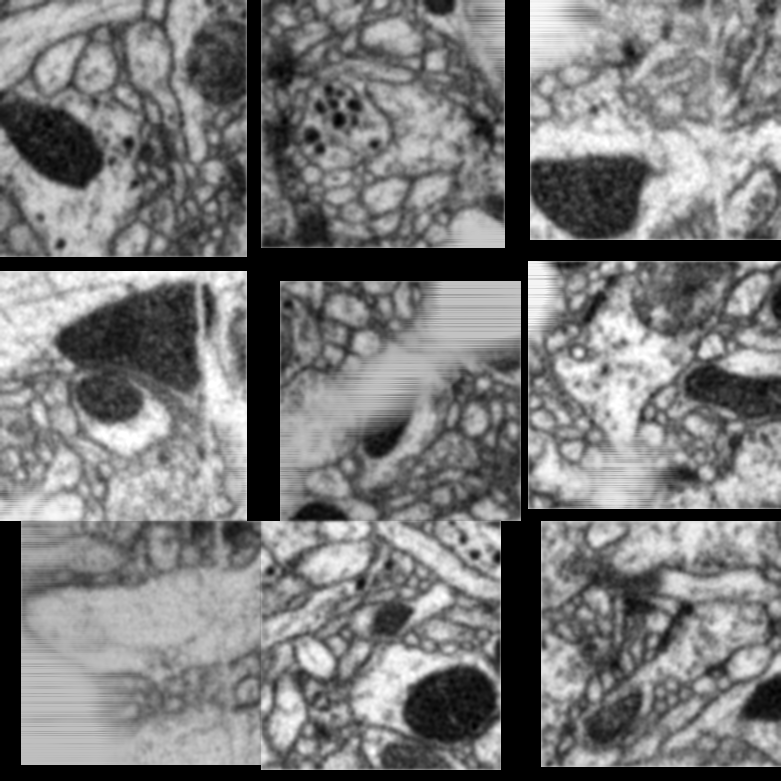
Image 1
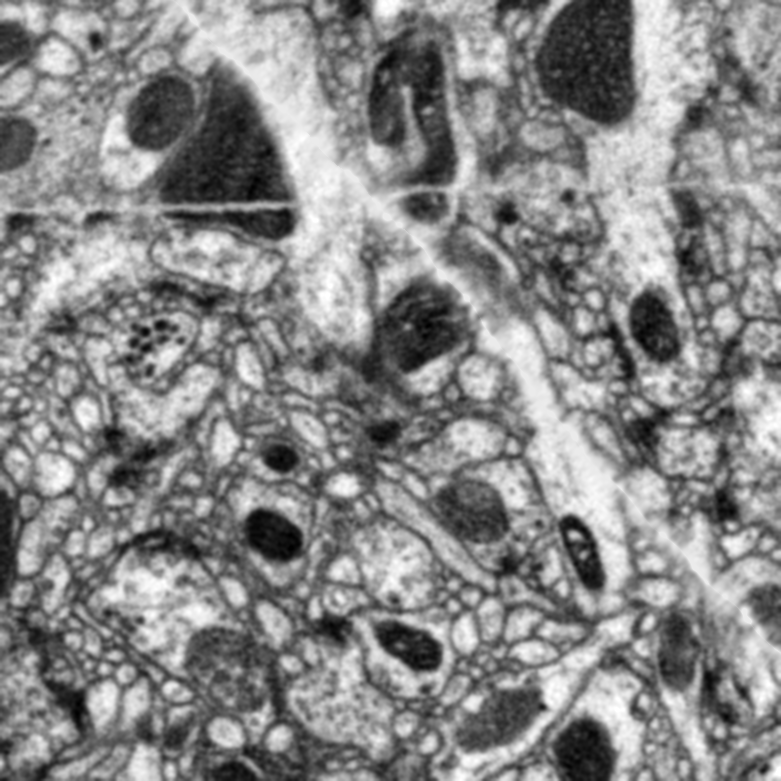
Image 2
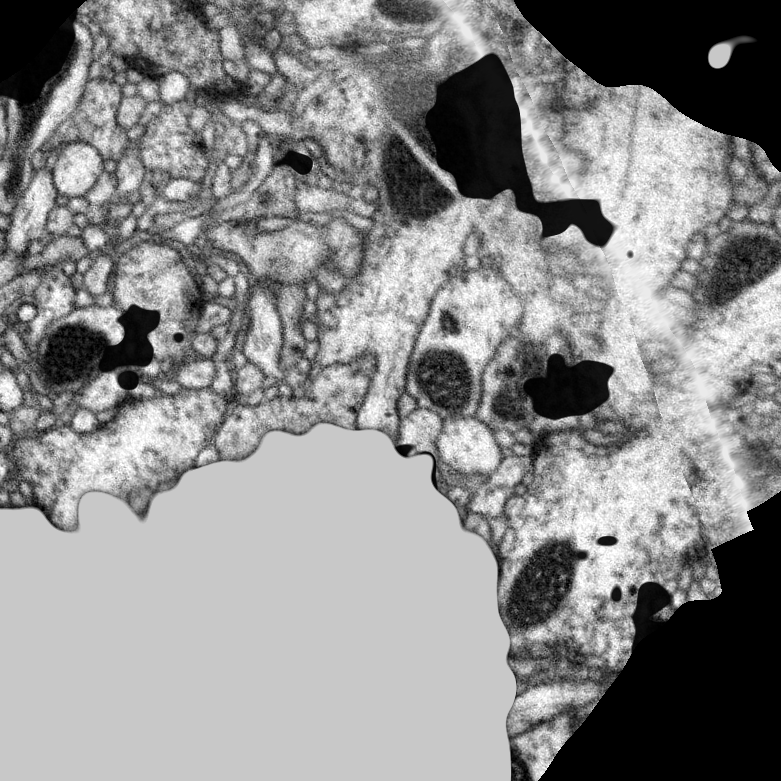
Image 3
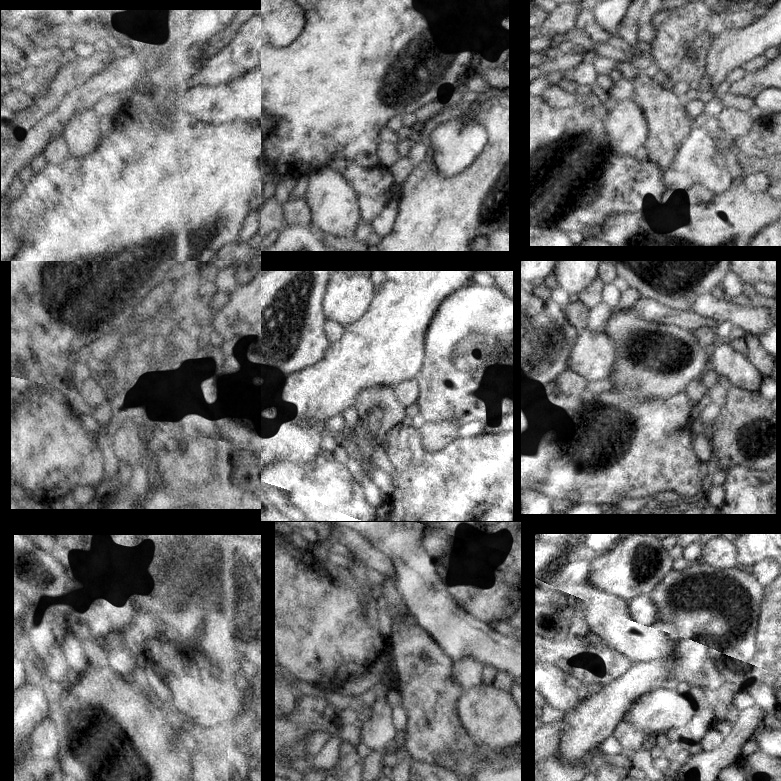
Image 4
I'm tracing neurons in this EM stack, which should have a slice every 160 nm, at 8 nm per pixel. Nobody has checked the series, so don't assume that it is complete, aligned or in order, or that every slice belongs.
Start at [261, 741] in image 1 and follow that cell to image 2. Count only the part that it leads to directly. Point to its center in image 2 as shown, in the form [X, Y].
[548, 567]

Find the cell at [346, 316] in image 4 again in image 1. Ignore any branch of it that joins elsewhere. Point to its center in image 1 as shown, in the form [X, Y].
[99, 69]

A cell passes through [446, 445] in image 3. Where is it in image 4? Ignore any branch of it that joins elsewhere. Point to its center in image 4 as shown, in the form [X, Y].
[336, 207]

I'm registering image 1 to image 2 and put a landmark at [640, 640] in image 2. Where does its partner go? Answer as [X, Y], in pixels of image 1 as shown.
[349, 658]

